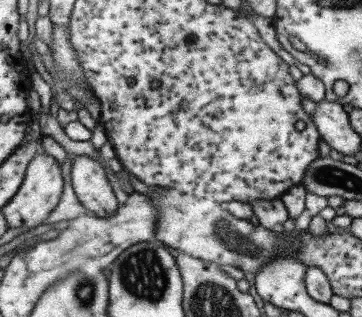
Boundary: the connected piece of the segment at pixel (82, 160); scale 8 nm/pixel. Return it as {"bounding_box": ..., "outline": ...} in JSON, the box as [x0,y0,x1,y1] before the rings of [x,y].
{"bounding_box":[70,154,118,218],"outline":[[[74,154],[70,170],[71,188],[81,206],[95,217],[107,218],[118,207],[101,163],[83,154]]]}

